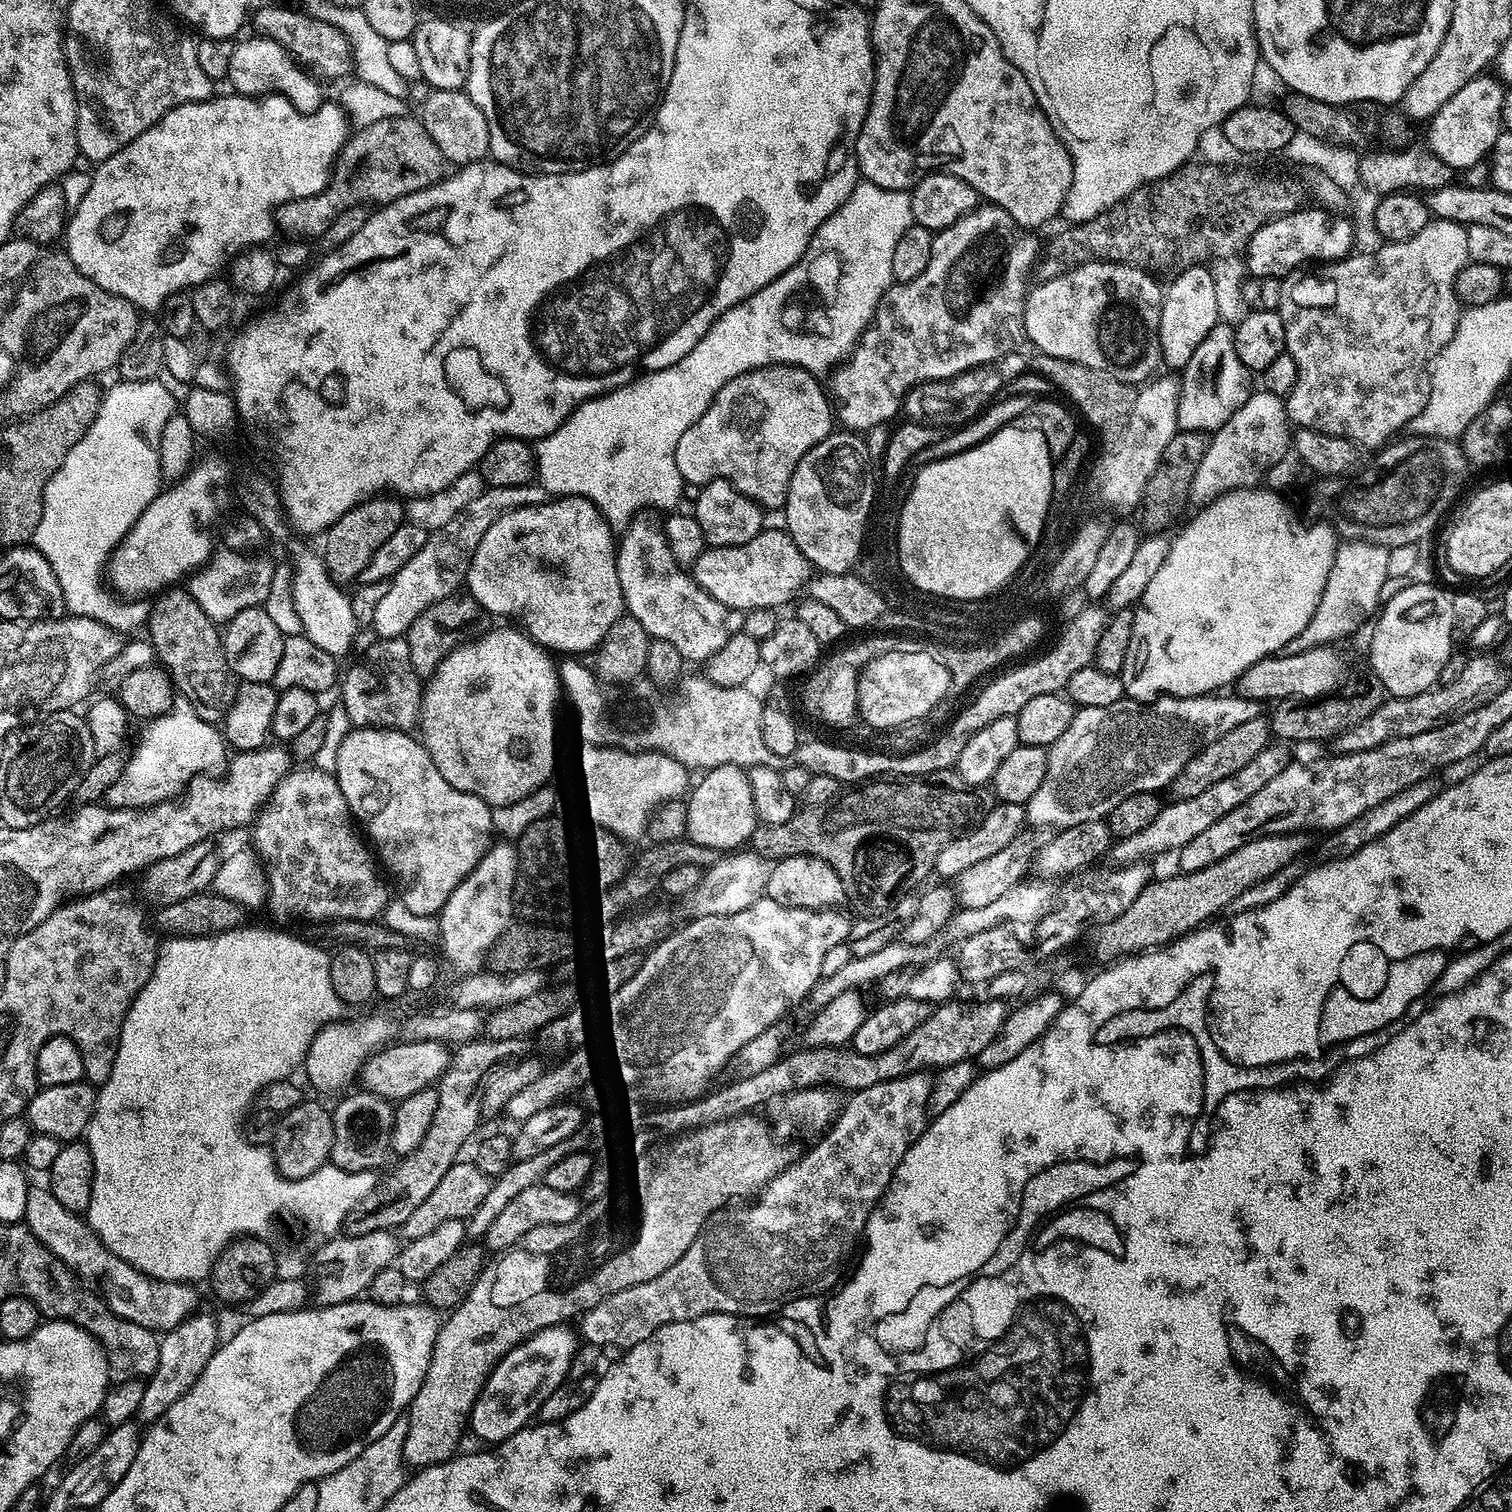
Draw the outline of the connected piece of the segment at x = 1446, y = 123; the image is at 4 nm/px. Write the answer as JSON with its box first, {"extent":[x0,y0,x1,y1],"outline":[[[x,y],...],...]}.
{"extent":[1427,74,1506,170],"outline":[[[1481,74],[1466,82],[1466,86],[1462,86],[1462,90],[1458,90],[1458,94],[1454,94],[1454,98],[1433,115],[1427,125],[1427,146],[1455,170],[1472,168],[1483,156],[1485,159],[1501,134],[1500,115],[1506,88],[1495,75],[1488,75]]]}

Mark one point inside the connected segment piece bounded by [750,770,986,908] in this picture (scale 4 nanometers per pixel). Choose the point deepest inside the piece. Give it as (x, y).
(882, 829)

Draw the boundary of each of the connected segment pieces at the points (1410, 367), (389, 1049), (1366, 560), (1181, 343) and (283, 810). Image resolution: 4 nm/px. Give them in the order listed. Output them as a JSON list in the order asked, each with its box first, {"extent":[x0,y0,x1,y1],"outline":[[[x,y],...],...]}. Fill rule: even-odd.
[{"extent":[1279,219,1469,450],"outline":[[[1429,219],[1418,234],[1409,240],[1384,242],[1378,251],[1372,255],[1349,254],[1343,260],[1333,260],[1325,263],[1313,276],[1304,276],[1301,280],[1293,279],[1292,285],[1283,289],[1279,313],[1282,318],[1282,326],[1286,326],[1286,351],[1294,358],[1294,366],[1298,366],[1298,382],[1294,382],[1294,390],[1286,397],[1289,421],[1296,428],[1309,428],[1326,435],[1334,435],[1346,439],[1349,443],[1359,446],[1361,449],[1372,448],[1379,450],[1389,443],[1397,435],[1396,432],[1407,429],[1408,424],[1416,415],[1424,409],[1424,403],[1428,400],[1428,374],[1434,357],[1439,354],[1454,338],[1454,330],[1460,321],[1462,305],[1456,296],[1456,279],[1458,270],[1462,270],[1469,263],[1466,250],[1467,227],[1455,224],[1453,220]]]},{"extent":[358,1042,449,1102],"outline":[[[392,1042],[364,1063],[358,1080],[364,1083],[363,1091],[373,1092],[389,1102],[399,1102],[410,1098],[410,1094],[418,1094],[418,1090],[433,1087],[448,1069],[449,1059],[449,1049],[438,1042]]]},{"extent":[1282,540,1390,656],"outline":[[[1344,540],[1337,543],[1334,566],[1330,566],[1330,578],[1326,578],[1326,590],[1322,590],[1318,610],[1314,610],[1314,618],[1310,618],[1310,622],[1306,622],[1306,630],[1302,630],[1302,634],[1298,634],[1298,638],[1290,638],[1290,642],[1286,642],[1286,646],[1282,649],[1283,655],[1289,656],[1290,654],[1305,652],[1311,648],[1332,646],[1340,642],[1336,640],[1347,641],[1360,626],[1371,621],[1382,608],[1380,601],[1382,584],[1390,575],[1388,556],[1390,556],[1389,549],[1377,544],[1370,544],[1361,540]]]},{"extent":[1159,265,1220,370],"outline":[[[1207,265],[1191,267],[1184,270],[1182,274],[1171,279],[1169,288],[1165,289],[1164,301],[1161,304],[1160,320],[1159,320],[1159,346],[1160,355],[1163,365],[1170,370],[1182,370],[1189,364],[1190,358],[1193,357],[1193,352],[1206,338],[1210,330],[1220,322],[1218,303],[1216,297],[1216,282],[1217,277],[1213,275]]]},{"extent":[251,766,390,922],"outline":[[[312,766],[297,768],[300,768],[297,772],[296,769],[289,771],[288,775],[282,778],[282,782],[278,782],[274,794],[260,809],[251,829],[252,836],[256,839],[255,851],[259,859],[266,862],[271,902],[273,900],[284,912],[309,916],[307,919],[312,922],[377,919],[390,903],[390,888],[378,871],[377,861],[369,845],[354,827],[353,817],[349,813],[344,796],[340,793],[340,787],[336,784],[335,775]]]}]

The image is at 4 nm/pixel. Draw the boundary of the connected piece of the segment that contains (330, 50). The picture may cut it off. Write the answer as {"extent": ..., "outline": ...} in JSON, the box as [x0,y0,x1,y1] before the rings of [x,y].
{"extent":[254,8,353,81],"outline":[[[262,8],[257,14],[255,11],[254,20],[255,16],[255,31],[259,35],[285,48],[297,64],[321,81],[340,80],[353,71],[352,44],[346,34],[330,22],[320,21],[308,12],[295,12],[292,8]]]}

